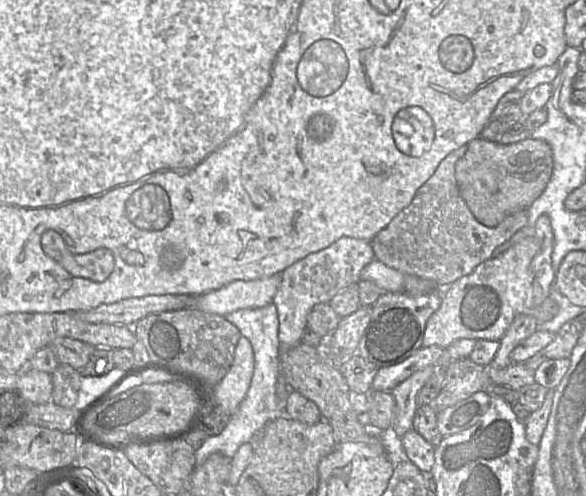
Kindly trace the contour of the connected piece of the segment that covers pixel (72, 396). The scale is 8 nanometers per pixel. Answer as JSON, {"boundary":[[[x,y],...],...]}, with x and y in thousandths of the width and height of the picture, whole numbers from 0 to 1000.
{"boundary":[[[101,734],[87,756],[90,772],[87,808],[104,821],[125,823],[138,776],[137,750],[119,736]]]}

